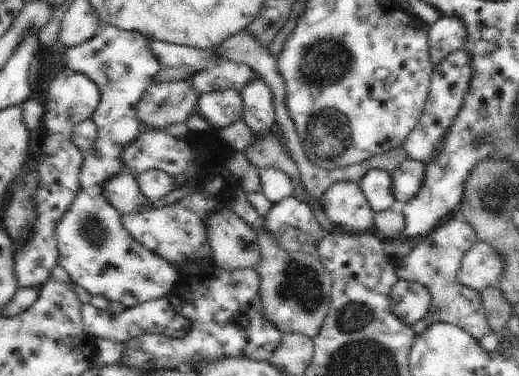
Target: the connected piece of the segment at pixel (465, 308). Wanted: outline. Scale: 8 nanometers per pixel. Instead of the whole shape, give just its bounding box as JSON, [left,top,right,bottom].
[394,217,491,341]

